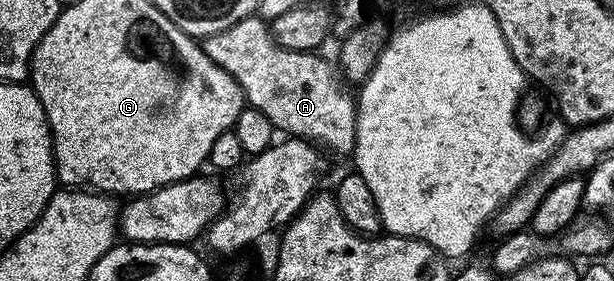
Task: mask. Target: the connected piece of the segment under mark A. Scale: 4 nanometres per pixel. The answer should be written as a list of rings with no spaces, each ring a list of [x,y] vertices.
[[[259,16],[241,20],[233,24],[233,28],[225,28],[225,32],[213,32],[213,36],[202,39],[201,45],[205,56],[209,56],[213,64],[225,68],[225,72],[229,72],[229,76],[233,76],[235,83],[243,89],[246,105],[257,112],[265,112],[276,131],[293,138],[304,138],[327,152],[332,150],[335,154],[350,155],[354,151],[357,98],[347,91],[348,83],[341,77],[334,61],[326,62],[319,52],[302,54],[281,48],[271,34],[270,25]]]

